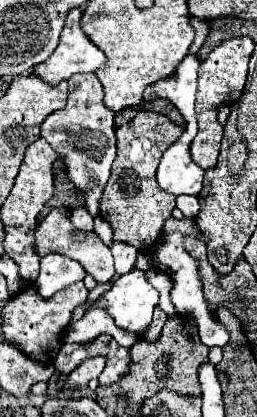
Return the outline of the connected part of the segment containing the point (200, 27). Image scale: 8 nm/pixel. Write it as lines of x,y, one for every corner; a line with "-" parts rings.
193,18
193,20
191,20
191,26
195,28
195,40
193,40
193,44
191,44
189,54
197,54
197,50
199,50
199,48
203,46
203,42
205,42
207,24
205,24
203,20
199,20
199,18

